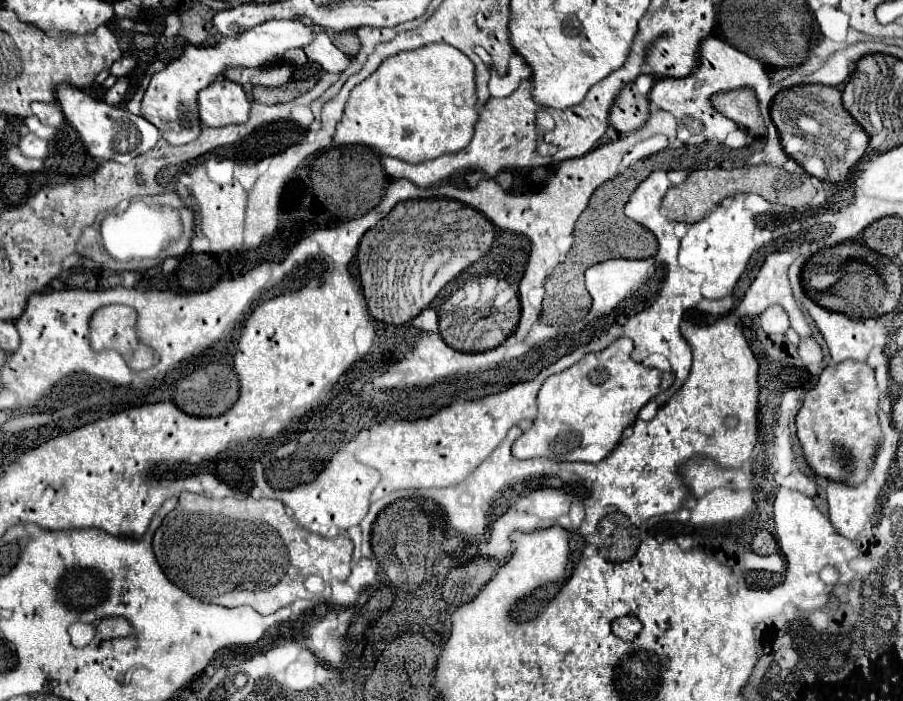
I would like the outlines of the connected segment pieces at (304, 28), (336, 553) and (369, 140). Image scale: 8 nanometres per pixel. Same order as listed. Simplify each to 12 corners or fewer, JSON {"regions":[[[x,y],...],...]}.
{"regions":[[[267,21],[187,45],[151,77],[141,117],[169,145],[199,137],[197,93],[225,67],[261,67],[321,29]],[[181,493],[153,537],[191,597],[271,615],[353,543],[277,499]],[[429,43],[351,89],[335,145],[421,163],[477,123],[475,67]]]}

